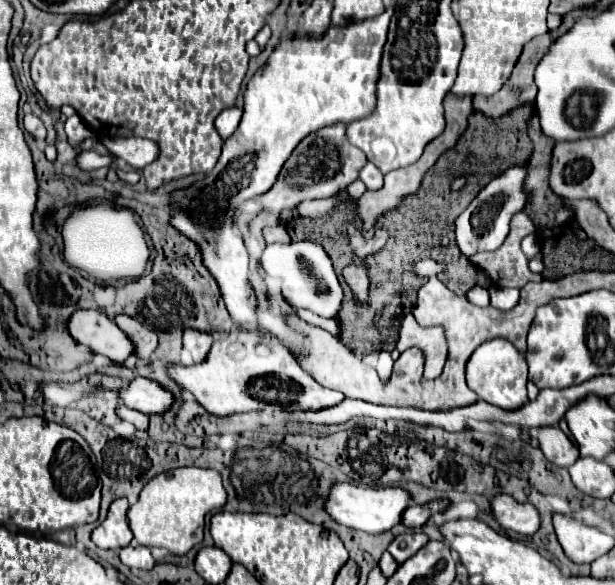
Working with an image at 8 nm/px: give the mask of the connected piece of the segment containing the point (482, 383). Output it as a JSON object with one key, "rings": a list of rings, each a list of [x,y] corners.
{"rings":[[[492,339],[488,343],[482,343],[470,357],[466,365],[466,383],[468,387],[486,403],[502,407],[502,409],[516,409],[528,403],[526,397],[526,373],[528,365],[522,353],[516,351],[516,347],[506,339]]]}

